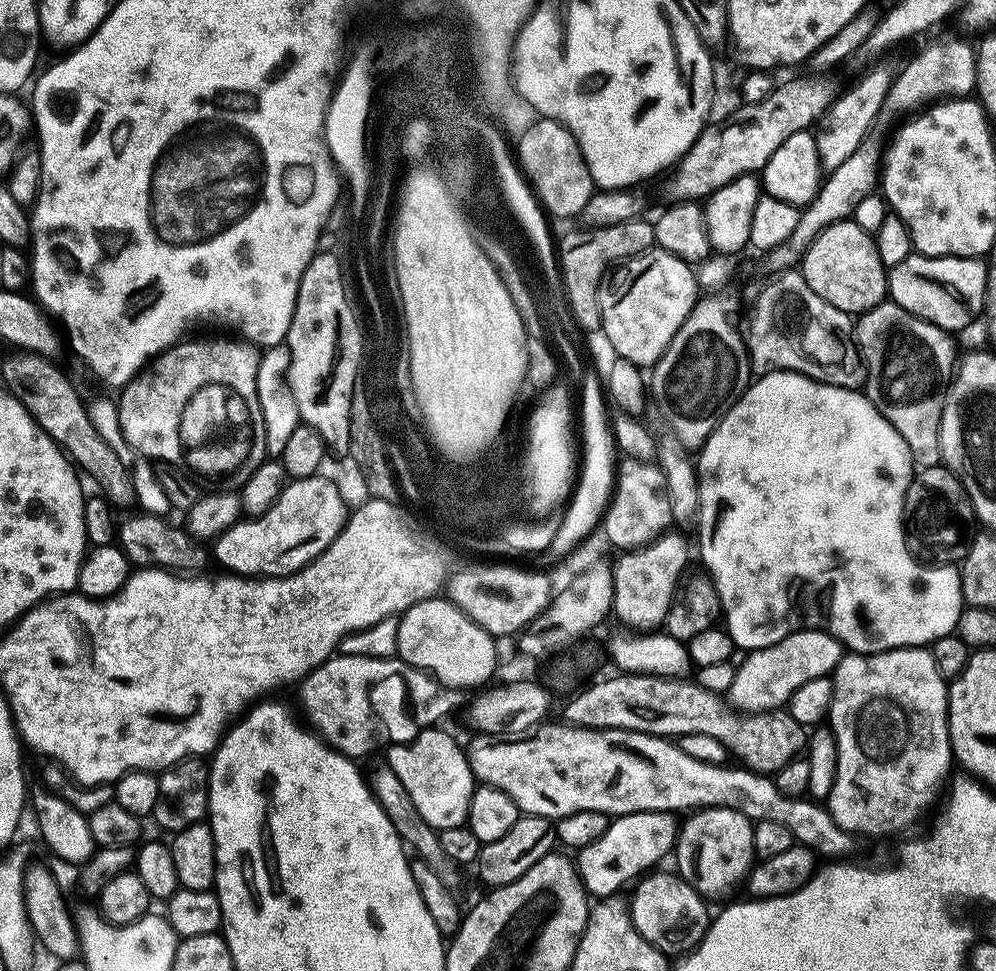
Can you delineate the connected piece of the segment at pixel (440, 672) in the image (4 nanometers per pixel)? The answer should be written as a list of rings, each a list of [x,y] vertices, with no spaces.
[[[447,598],[418,602],[406,609],[399,621],[396,650],[405,663],[428,673],[448,689],[476,690],[491,681],[488,679],[496,668],[497,641]]]

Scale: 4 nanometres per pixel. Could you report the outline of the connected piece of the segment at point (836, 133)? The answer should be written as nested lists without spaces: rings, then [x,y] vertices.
[[[884,70],[868,72],[849,92],[841,91],[829,105],[822,117],[824,129],[815,133],[820,167],[825,173],[836,171],[846,158],[850,158],[858,150],[864,137],[873,130],[876,117],[880,107],[883,106],[883,100],[891,88],[893,79],[892,72],[888,73]]]

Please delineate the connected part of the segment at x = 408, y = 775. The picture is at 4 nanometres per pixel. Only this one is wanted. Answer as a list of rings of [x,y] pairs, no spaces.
[[[440,726],[421,727],[413,740],[396,744],[388,752],[387,767],[398,774],[404,787],[403,795],[413,800],[418,814],[437,830],[458,826],[468,819],[474,791],[472,768],[468,765],[467,751]]]

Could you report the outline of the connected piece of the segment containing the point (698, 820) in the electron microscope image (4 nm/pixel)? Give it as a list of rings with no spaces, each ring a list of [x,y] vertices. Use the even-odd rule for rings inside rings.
[[[705,808],[693,811],[689,816],[692,817],[683,821],[676,838],[675,871],[701,896],[709,901],[720,900],[739,884],[741,887],[754,867],[757,855],[753,821],[733,808]]]

